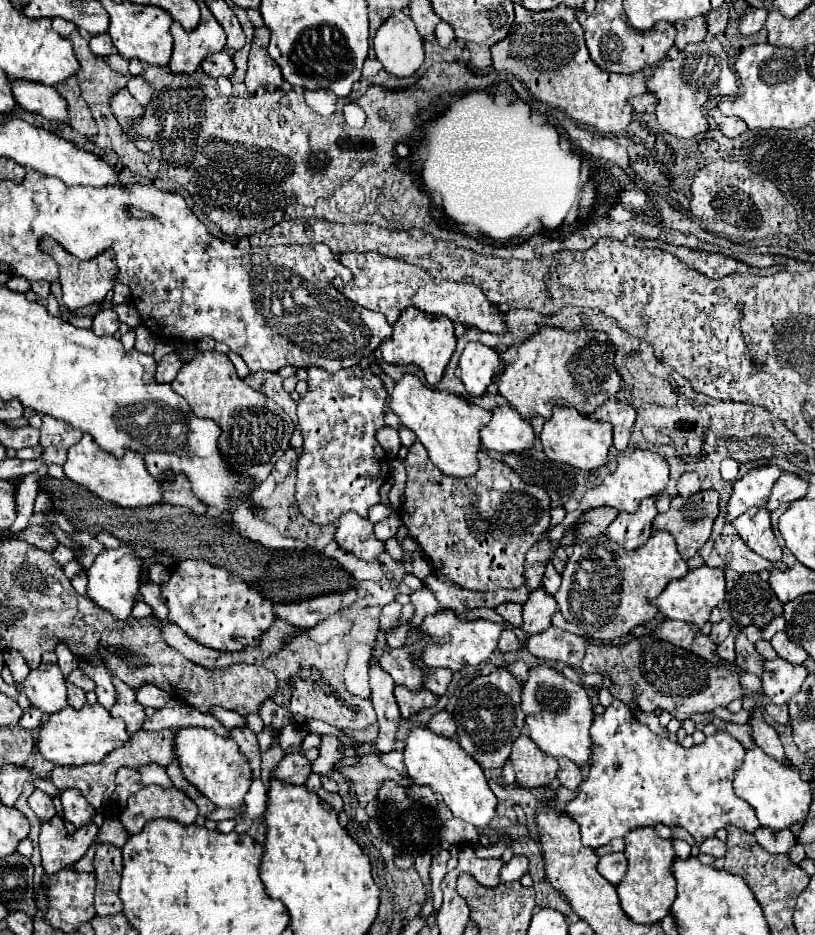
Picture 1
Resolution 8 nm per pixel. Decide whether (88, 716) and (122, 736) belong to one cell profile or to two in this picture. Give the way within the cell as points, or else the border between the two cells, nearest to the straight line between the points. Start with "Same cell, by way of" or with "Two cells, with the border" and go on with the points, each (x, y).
Same cell, by way of (105, 729)

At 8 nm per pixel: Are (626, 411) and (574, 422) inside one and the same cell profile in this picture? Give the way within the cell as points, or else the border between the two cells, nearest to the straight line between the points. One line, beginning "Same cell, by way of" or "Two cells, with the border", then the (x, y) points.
Two cells, with the border (590, 415), (592, 419), (610, 422), (610, 425), (612, 425), (613, 427), (614, 434), (612, 445)

